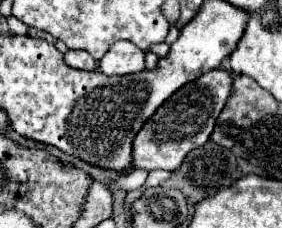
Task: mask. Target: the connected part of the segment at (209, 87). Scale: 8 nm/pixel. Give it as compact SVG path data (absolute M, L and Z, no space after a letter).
M214 69L204 73L200 79L186 83L172 97L168 97L134 137L132 167L144 171L152 169L176 171L192 149L208 141L214 123L230 95L232 83L234 83L234 73L230 69Z

